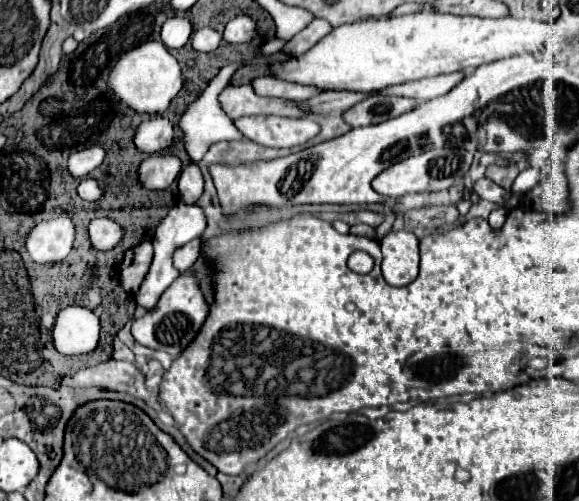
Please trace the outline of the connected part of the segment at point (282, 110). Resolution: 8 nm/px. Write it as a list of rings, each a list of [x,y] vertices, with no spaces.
[[[228,84],[220,96],[218,96],[222,110],[234,120],[240,116],[252,116],[252,114],[276,114],[276,116],[306,116],[298,110],[296,104],[288,100],[276,100],[276,98],[262,98],[258,96],[252,86],[232,86]]]

